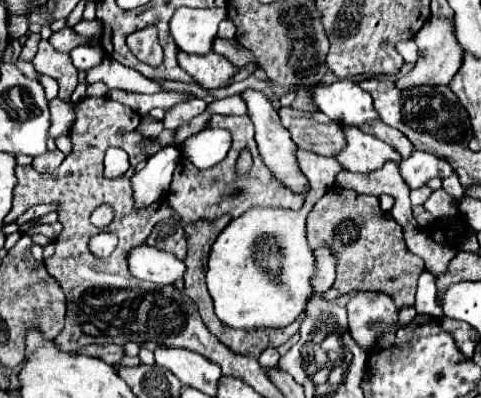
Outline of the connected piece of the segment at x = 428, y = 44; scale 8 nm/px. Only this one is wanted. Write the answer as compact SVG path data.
M431 17L423 25L423 29L415 35L415 43L419 47L417 65L405 77L397 79L395 85L399 89L407 89L407 87L415 87L415 85L449 85L449 81L455 77L455 73L459 71L459 67L463 63L463 49L455 41L453 25L447 19Z

